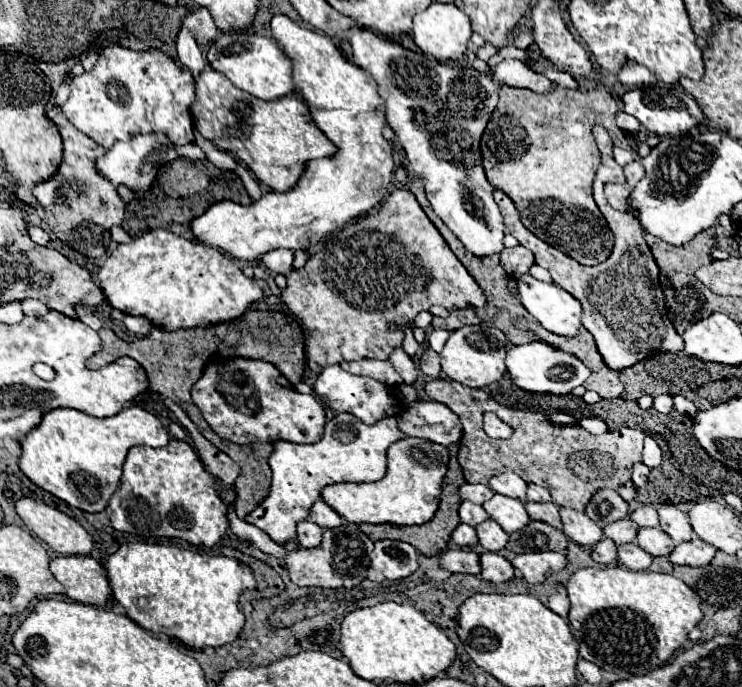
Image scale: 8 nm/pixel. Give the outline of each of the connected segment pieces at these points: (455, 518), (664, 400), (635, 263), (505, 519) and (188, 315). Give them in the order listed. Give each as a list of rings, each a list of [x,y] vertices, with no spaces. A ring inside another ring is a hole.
[[[453,443],[449,445],[449,469],[447,469],[447,475],[445,475],[445,481],[443,481],[443,497],[441,497],[441,503],[439,503],[439,509],[435,513],[435,517],[429,521],[429,523],[423,523],[423,525],[403,525],[403,527],[397,527],[397,525],[389,525],[389,523],[383,523],[383,525],[361,525],[361,531],[371,539],[371,541],[379,541],[379,539],[397,539],[397,541],[407,541],[411,543],[417,551],[421,551],[423,555],[441,555],[445,549],[447,549],[447,541],[453,533],[453,529],[459,525],[459,505],[461,505],[461,497],[459,497],[459,487],[465,483],[463,479],[463,471],[457,463],[457,449],[459,445]]]
[[[657,395],[653,397],[653,409],[657,409],[659,413],[671,413],[673,411],[673,401],[669,395]]]
[[[599,125],[593,127],[593,135],[595,135],[595,141],[601,151],[601,165],[597,169],[597,177],[593,183],[593,197],[595,197],[595,203],[597,203],[599,211],[603,213],[609,229],[615,235],[613,251],[603,263],[583,265],[583,263],[571,259],[569,255],[561,253],[559,249],[547,245],[545,241],[541,241],[521,223],[519,211],[515,209],[513,201],[503,191],[495,189],[495,201],[503,213],[507,233],[511,233],[525,249],[529,249],[535,255],[535,263],[545,267],[551,273],[555,285],[569,291],[575,299],[581,301],[583,327],[595,337],[597,349],[599,349],[601,357],[605,359],[607,367],[625,369],[625,367],[631,367],[631,365],[643,361],[645,357],[649,357],[653,353],[683,351],[683,339],[673,329],[673,323],[669,323],[667,309],[665,309],[665,297],[663,297],[663,291],[659,285],[659,267],[643,239],[643,231],[641,231],[637,219],[633,219],[627,213],[615,211],[603,195],[605,183],[625,183],[623,167],[617,165],[613,159],[611,137],[609,137],[607,129],[603,129]]]
[[[493,495],[483,503],[483,509],[489,513],[493,521],[497,521],[507,533],[519,531],[529,523],[529,515],[525,511],[525,503],[519,499],[511,499],[505,495]]]
[[[153,229],[133,239],[131,243],[119,243],[99,267],[97,279],[103,291],[107,293],[111,307],[123,311],[125,315],[143,315],[155,327],[161,327],[165,331],[235,319],[237,315],[243,315],[251,303],[263,297],[263,291],[257,281],[245,277],[231,257],[205,243],[181,239],[179,235],[167,229]]]

